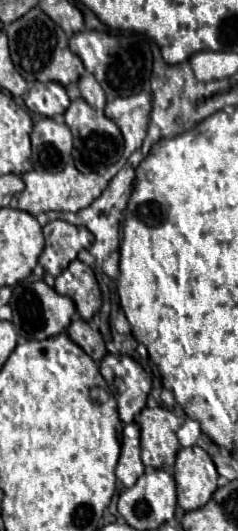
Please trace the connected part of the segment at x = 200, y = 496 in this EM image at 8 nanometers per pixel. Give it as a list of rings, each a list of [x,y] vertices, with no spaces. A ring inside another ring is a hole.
[[[199,446],[179,450],[173,478],[177,482],[177,502],[185,512],[205,506],[217,488],[215,464]]]

